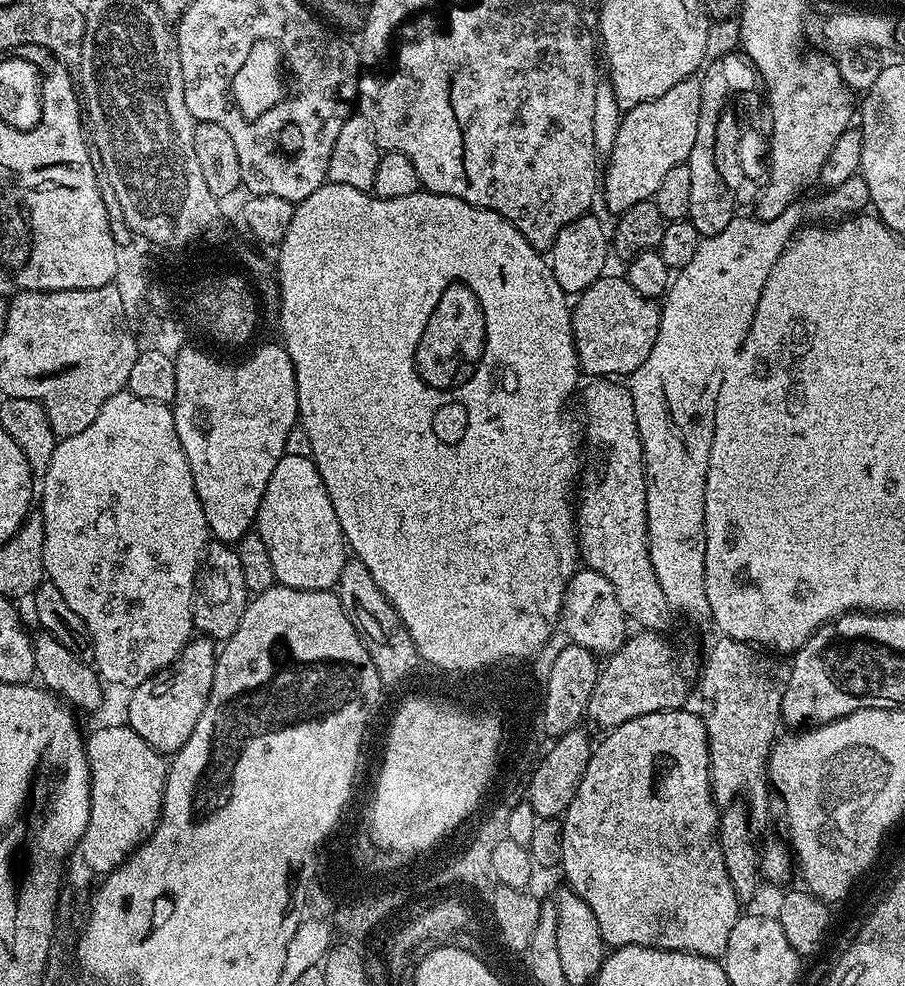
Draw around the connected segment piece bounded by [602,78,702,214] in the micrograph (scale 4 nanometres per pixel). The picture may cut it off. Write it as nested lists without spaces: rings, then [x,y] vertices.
[[[689,78],[682,82],[678,82],[678,86],[670,86],[670,90],[666,90],[666,94],[662,94],[662,98],[654,98],[650,102],[642,102],[638,106],[627,109],[627,111],[621,115],[618,134],[617,137],[614,138],[614,150],[606,157],[605,164],[608,165],[606,165],[605,168],[603,165],[602,168],[602,200],[604,196],[604,204],[613,212],[613,214],[619,214],[626,210],[630,210],[630,206],[634,206],[643,200],[652,200],[656,195],[658,185],[662,183],[662,178],[666,178],[666,173],[670,170],[674,170],[674,166],[678,166],[687,161],[690,150],[694,147],[694,137],[698,134],[698,110],[701,108],[702,94],[700,93],[700,81],[696,78]]]

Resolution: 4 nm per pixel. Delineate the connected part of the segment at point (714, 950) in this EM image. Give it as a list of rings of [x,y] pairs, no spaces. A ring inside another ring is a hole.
[[[673,710],[671,712],[655,712],[642,714],[638,718],[630,718],[630,722],[622,722],[622,726],[611,729],[601,744],[592,749],[592,756],[586,766],[586,774],[582,774],[582,782],[576,791],[576,797],[564,811],[562,817],[562,854],[559,867],[564,868],[567,887],[590,906],[594,918],[598,921],[598,930],[602,930],[605,945],[613,949],[626,946],[642,946],[643,948],[660,948],[663,952],[689,952],[699,956],[713,958],[723,957],[726,942],[730,942],[730,930],[734,930],[734,922],[742,915],[742,905],[738,894],[734,894],[734,886],[730,883],[730,874],[726,874],[726,862],[722,862],[722,850],[718,835],[718,805],[712,798],[712,783],[708,774],[708,739],[706,726],[700,721],[695,711]]]

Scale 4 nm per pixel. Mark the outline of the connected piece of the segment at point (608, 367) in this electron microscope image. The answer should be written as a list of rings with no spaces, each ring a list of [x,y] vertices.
[[[611,274],[599,276],[577,300],[572,308],[572,337],[581,373],[588,378],[631,377],[658,338],[660,304],[638,294],[623,275]]]

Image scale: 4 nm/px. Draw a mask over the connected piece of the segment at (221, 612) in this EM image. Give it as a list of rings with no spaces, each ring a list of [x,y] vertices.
[[[219,542],[209,543],[196,571],[192,595],[193,629],[213,642],[228,640],[238,630],[238,622],[242,622],[249,599],[246,578],[242,578],[242,562],[238,562],[235,547]]]

